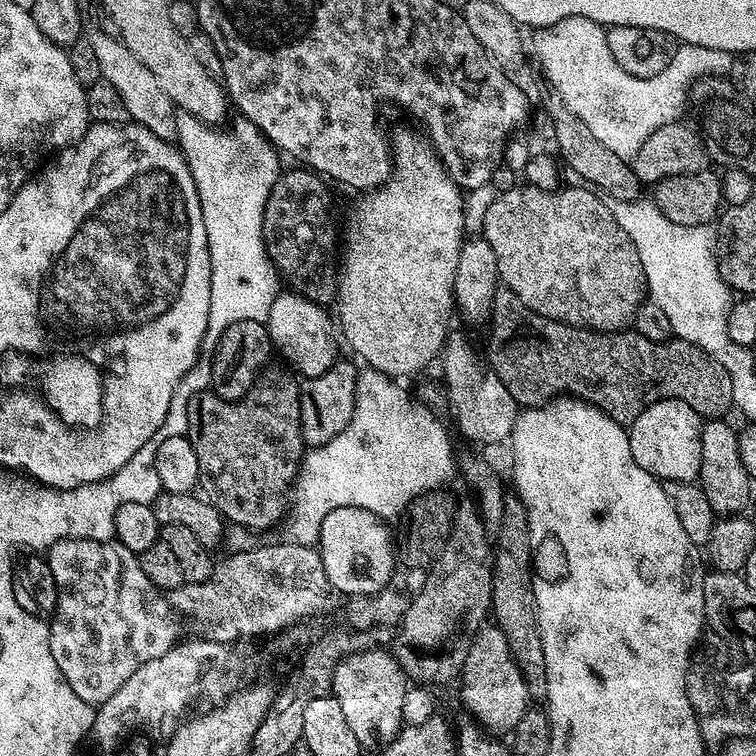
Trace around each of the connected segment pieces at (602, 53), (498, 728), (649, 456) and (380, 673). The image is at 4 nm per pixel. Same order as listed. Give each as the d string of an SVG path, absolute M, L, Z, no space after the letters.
M571 16L562 18L545 28L537 28L530 36L530 52L536 55L540 68L544 71L547 83L557 92L562 94L562 102L586 122L586 127L607 146L614 150L618 158L631 161L634 154L642 147L642 142L658 130L658 126L677 123L684 112L684 107L689 107L690 93L699 80L704 77L727 77L732 71L733 53L726 50L714 50L710 46L694 46L693 44L680 44L670 58L670 66L662 70L662 74L654 74L654 78L643 80L637 76L626 74L618 62L614 62L614 54L610 54L608 45L608 33L605 25L594 22L590 18Z
M484 626L473 635L472 645L466 654L462 673L464 689L460 696L468 712L484 728L492 732L510 734L518 722L529 711L530 695L528 686L511 656L503 632L497 626Z
M659 400L654 402L627 429L630 442L630 454L634 454L634 462L642 466L649 474L663 482L665 480L690 480L695 481L700 475L702 462L702 418L686 402L681 400Z
M372 646L367 650L361 650L355 654L345 655L344 661L340 665L335 665L332 674L332 691L331 695L338 698L343 712L346 713L346 722L350 725L350 730L354 738L358 738L361 749L368 748L379 749L381 746L387 746L400 735L400 729L405 727L404 721L404 699L410 693L410 681L404 674L400 663L396 661L395 655L388 656L379 647Z

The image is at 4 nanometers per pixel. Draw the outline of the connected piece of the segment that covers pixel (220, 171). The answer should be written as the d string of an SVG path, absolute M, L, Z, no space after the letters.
M180 114L176 117L175 139L194 178L202 206L202 222L206 222L208 249L212 259L212 285L210 314L206 332L200 339L200 352L179 388L174 390L174 398L170 398L170 410L156 431L156 444L166 442L166 438L188 435L188 401L197 391L196 384L207 385L211 381L212 354L226 326L235 320L267 321L280 288L281 277L264 245L264 211L270 190L282 171L281 157L255 126L247 129L248 152L234 137L216 130L197 116Z

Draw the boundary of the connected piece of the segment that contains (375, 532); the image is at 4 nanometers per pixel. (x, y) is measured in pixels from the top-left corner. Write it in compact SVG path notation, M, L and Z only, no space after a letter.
M342 506L326 514L320 531L318 551L322 558L322 566L326 566L326 576L345 597L356 595L372 598L375 597L372 596L375 592L383 593L391 585L388 583L391 582L392 575L396 572L396 548L392 545L392 532L384 524L387 523L370 510L354 506Z

